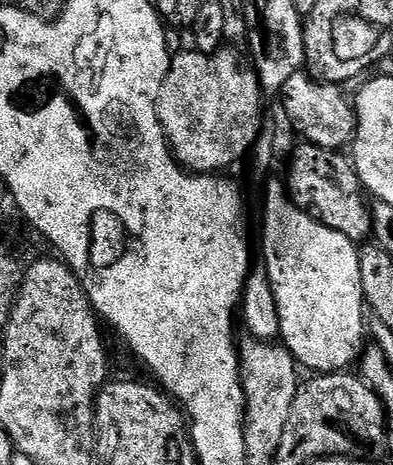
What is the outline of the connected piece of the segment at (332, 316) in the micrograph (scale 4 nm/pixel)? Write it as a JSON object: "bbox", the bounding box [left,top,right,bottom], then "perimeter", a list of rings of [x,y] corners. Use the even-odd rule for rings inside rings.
{"bbox":[262,188,367,374],"perimeter":[[[274,188],[266,196],[266,217],[262,220],[262,244],[266,247],[266,255],[264,261],[267,273],[270,276],[271,288],[275,294],[275,300],[279,306],[280,326],[282,327],[281,343],[287,348],[295,361],[299,365],[314,364],[313,371],[321,374],[323,372],[340,372],[351,367],[350,363],[359,359],[360,353],[363,351],[362,335],[367,335],[367,321],[364,319],[364,303],[361,292],[360,282],[360,258],[358,257],[359,245],[348,239],[344,234],[340,234],[336,228],[329,228],[327,224],[323,224],[314,219],[309,212],[298,207],[293,199],[285,191],[282,192],[278,188]]]}

